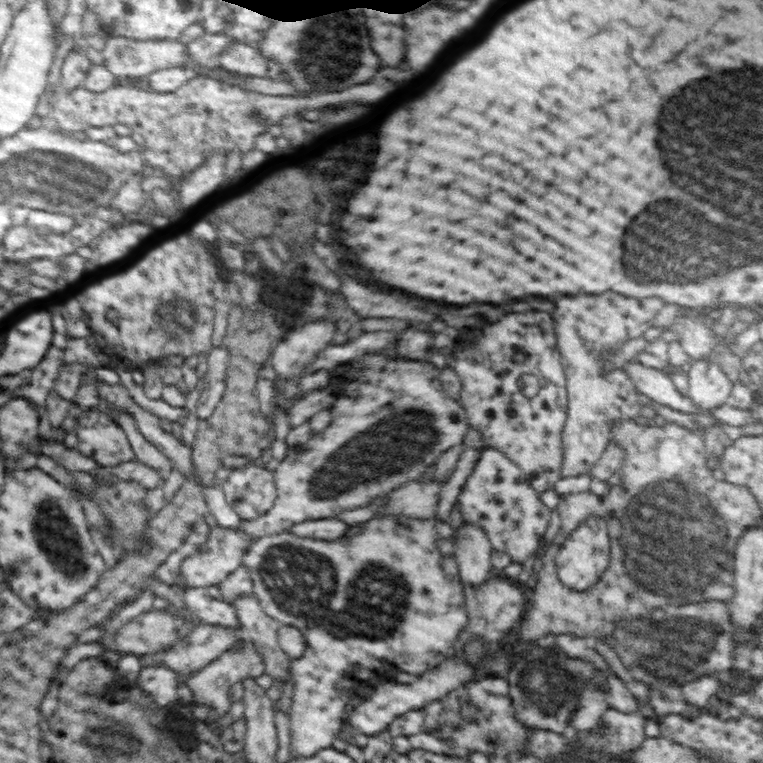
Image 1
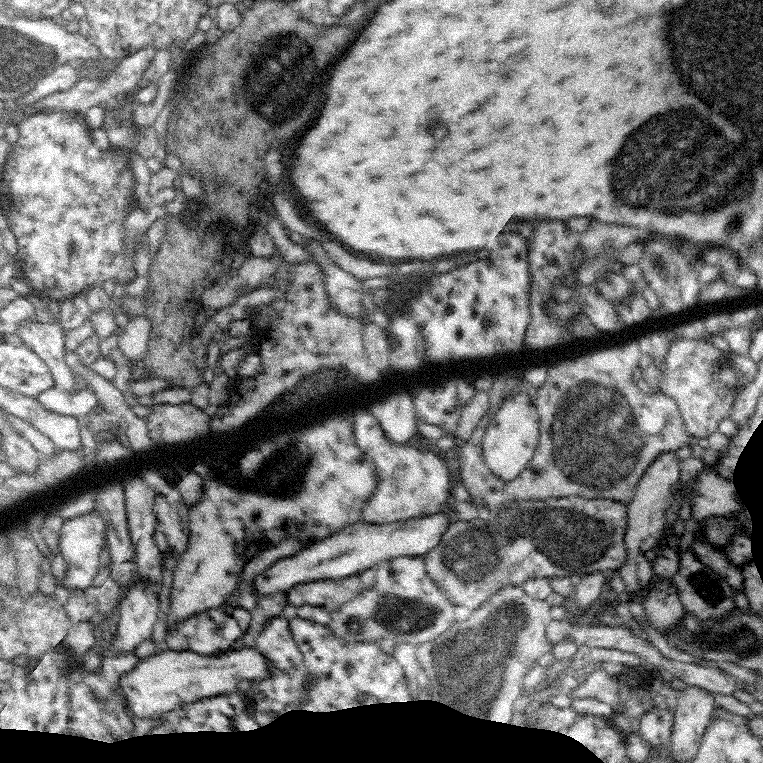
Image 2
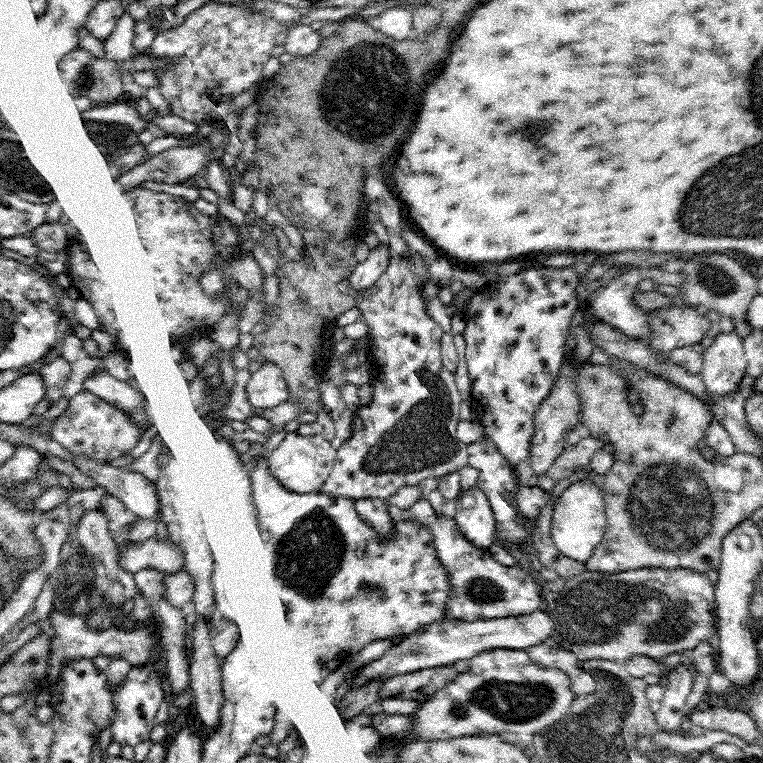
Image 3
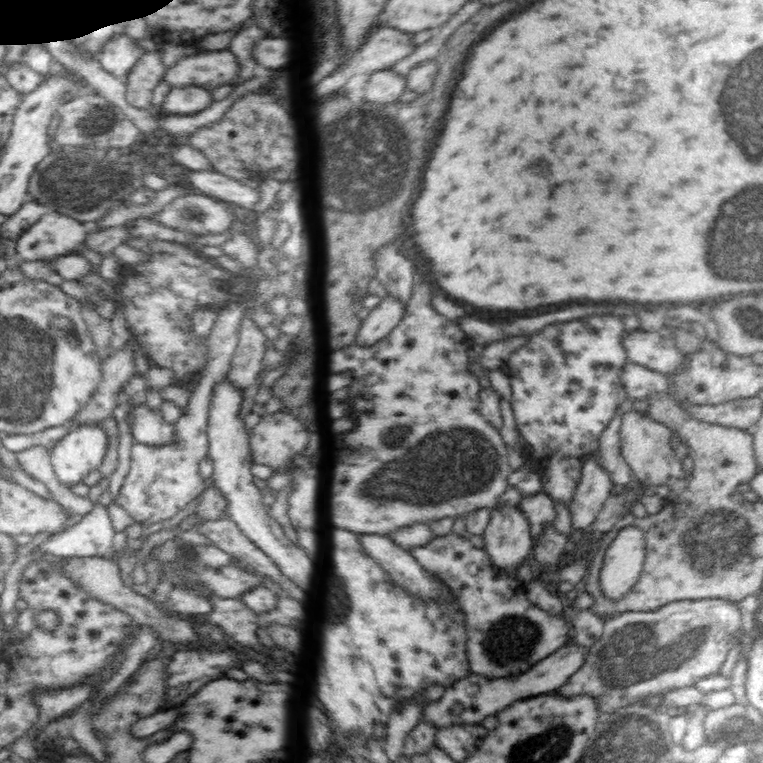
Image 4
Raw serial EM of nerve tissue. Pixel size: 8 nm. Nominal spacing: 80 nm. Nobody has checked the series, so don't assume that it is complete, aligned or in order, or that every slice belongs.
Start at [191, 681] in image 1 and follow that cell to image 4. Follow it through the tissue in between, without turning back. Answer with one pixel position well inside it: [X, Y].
[248, 725]

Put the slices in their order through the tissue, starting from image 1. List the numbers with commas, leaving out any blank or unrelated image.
1, 2, 3, 4

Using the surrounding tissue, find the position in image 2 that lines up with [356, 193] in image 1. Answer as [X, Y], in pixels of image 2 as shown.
[295, 131]

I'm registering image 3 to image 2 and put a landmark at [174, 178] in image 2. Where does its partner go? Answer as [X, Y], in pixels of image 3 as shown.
[288, 226]

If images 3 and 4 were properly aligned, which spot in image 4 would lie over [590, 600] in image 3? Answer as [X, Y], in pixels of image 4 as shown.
[623, 643]

